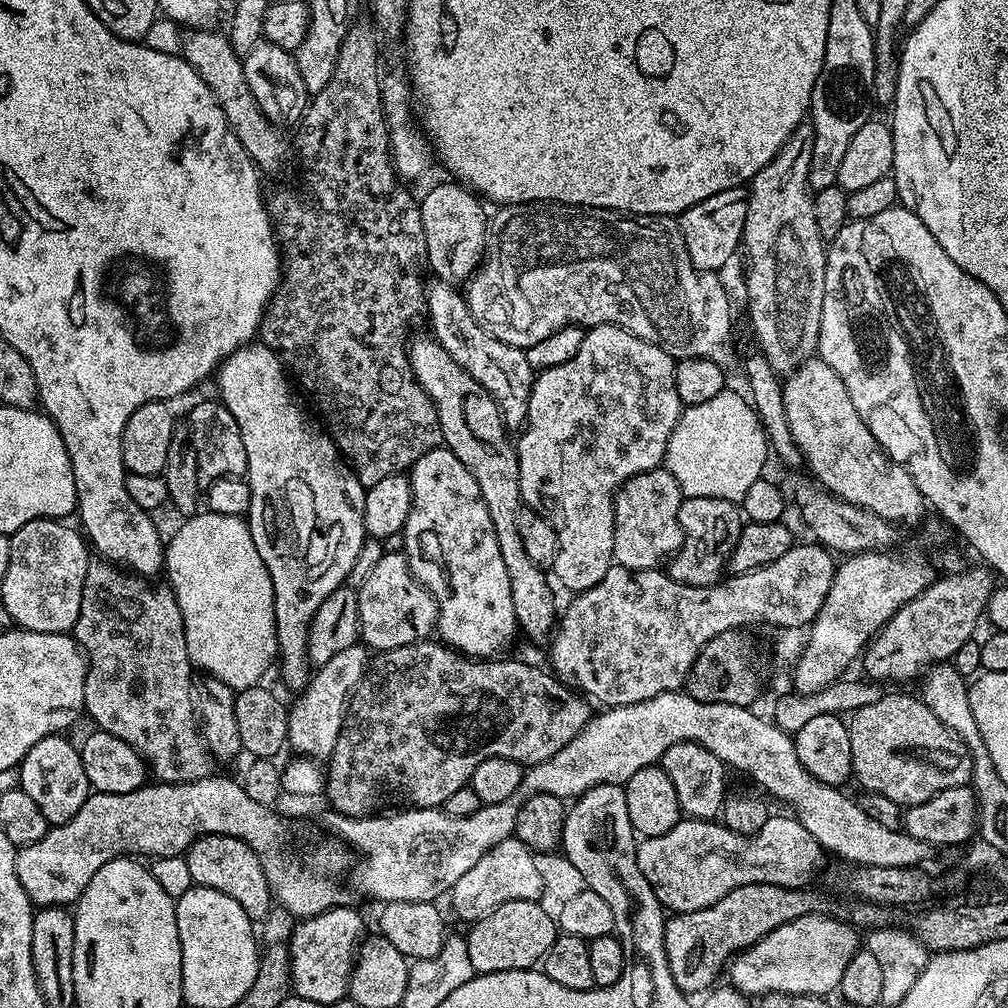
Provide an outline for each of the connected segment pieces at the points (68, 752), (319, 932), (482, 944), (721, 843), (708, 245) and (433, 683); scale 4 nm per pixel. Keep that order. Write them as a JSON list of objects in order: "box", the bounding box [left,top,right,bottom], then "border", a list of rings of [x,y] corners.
[{"box":[18,735,90,826],"border":[[[67,735],[44,736],[21,758],[18,771],[20,773],[19,788],[38,805],[49,825],[55,826],[70,822],[78,810],[82,810],[82,802],[90,795],[86,770],[82,770],[80,749],[75,743],[67,740]]]},{"box":[287,906,365,1006],"border":[[[352,906],[331,908],[317,916],[301,919],[287,941],[290,954],[292,992],[310,1002],[322,1002],[330,1006],[348,996],[348,983],[356,954],[365,939],[364,920]]]},{"box":[466,900,558,974],"border":[[[519,900],[518,902],[506,902],[506,906],[498,906],[498,910],[494,910],[494,914],[486,914],[486,918],[475,921],[475,923],[473,923],[469,928],[472,929],[470,929],[469,932],[466,932],[466,939],[469,946],[471,965],[476,974],[479,974],[481,972],[505,972],[506,970],[518,970],[519,968],[535,969],[537,965],[539,965],[541,961],[543,961],[546,950],[550,950],[550,946],[554,946],[554,942],[556,941],[556,937],[558,935],[557,921],[546,914],[545,911],[542,910],[542,906],[539,904],[539,902],[535,900]]]},{"box":[636,815,826,914],"border":[[[769,815],[762,830],[758,830],[753,836],[738,834],[716,820],[681,818],[666,834],[639,841],[636,849],[638,870],[646,874],[646,882],[650,882],[654,894],[658,894],[661,904],[672,914],[714,906],[718,898],[726,898],[726,894],[730,894],[730,890],[738,890],[738,886],[769,884],[783,888],[804,888],[811,885],[808,883],[811,882],[812,875],[823,866],[826,851],[795,815],[787,815]]]},{"box":[678,186,749,273],"border":[[[744,186],[722,190],[680,213],[678,223],[686,242],[686,254],[690,254],[690,262],[694,262],[700,272],[719,273],[720,267],[735,252],[737,255],[744,238],[748,194],[749,189]]]},{"box":[326,638,594,816],"border":[[[432,638],[379,653],[369,663],[364,680],[356,687],[356,692],[348,701],[348,713],[344,715],[344,725],[338,734],[338,742],[334,742],[334,750],[326,764],[326,797],[328,796],[329,802],[332,803],[331,811],[342,816],[373,815],[379,809],[376,807],[379,806],[380,799],[387,792],[397,792],[405,800],[403,803],[413,808],[440,808],[455,791],[471,781],[474,769],[482,762],[486,762],[486,758],[510,758],[525,766],[541,764],[546,762],[546,758],[554,758],[554,754],[558,754],[558,750],[562,750],[562,746],[566,746],[570,738],[577,736],[588,725],[594,712],[593,709],[588,709],[589,701],[579,691],[561,682],[551,671],[543,672],[542,669],[535,668],[532,664],[523,664],[520,660],[500,659],[504,658],[466,656]]]}]

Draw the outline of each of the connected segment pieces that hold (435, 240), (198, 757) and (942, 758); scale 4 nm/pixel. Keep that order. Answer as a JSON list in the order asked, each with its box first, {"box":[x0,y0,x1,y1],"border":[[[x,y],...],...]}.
[{"box":[418,182,490,286],"border":[[[459,182],[451,183],[434,185],[424,197],[419,197],[418,203],[422,230],[426,234],[427,267],[432,267],[435,277],[460,286],[475,276],[486,255],[490,243],[490,216],[484,213],[485,205],[477,193]]]},{"box":[74,558,214,784],"border":[[[96,558],[91,561],[88,565],[88,569],[86,570],[86,582],[82,586],[82,610],[78,610],[78,622],[76,623],[74,629],[74,639],[77,644],[80,646],[81,652],[84,653],[85,661],[88,665],[88,673],[86,674],[86,686],[84,687],[84,712],[86,716],[89,716],[90,719],[93,720],[95,727],[102,732],[109,732],[110,734],[114,734],[114,738],[122,738],[122,742],[126,742],[130,747],[135,750],[144,760],[147,771],[149,773],[152,772],[157,781],[162,784],[181,784],[182,782],[190,782],[191,780],[202,780],[207,776],[213,775],[214,768],[212,768],[212,764],[214,765],[214,757],[211,752],[209,752],[208,748],[204,744],[204,737],[200,735],[200,726],[198,723],[198,717],[196,715],[196,703],[192,701],[192,685],[194,683],[194,675],[192,676],[192,672],[194,673],[194,665],[192,659],[188,657],[188,635],[186,634],[186,630],[184,629],[184,619],[182,618],[182,610],[178,606],[178,598],[172,593],[171,587],[167,583],[161,582],[161,584],[152,584],[156,582],[149,582],[145,577],[137,576],[103,558]]]},{"box":[848,694,972,806],"border":[[[886,694],[870,706],[862,706],[851,713],[848,724],[850,754],[855,779],[860,779],[864,792],[886,794],[895,804],[911,806],[934,798],[936,792],[965,787],[972,778],[972,759],[966,746],[925,706],[923,699],[912,696]]]}]

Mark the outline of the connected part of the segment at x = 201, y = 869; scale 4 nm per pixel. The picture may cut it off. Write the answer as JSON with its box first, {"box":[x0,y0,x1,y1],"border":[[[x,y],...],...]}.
{"box":[186,836,274,922],"border":[[[199,836],[186,853],[193,885],[218,890],[226,898],[234,898],[253,922],[260,922],[274,909],[274,897],[266,882],[262,862],[245,840],[233,836]]]}

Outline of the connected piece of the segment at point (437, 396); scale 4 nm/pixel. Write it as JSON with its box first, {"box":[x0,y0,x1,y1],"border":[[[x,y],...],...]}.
{"box":[408,334,558,644],"border":[[[425,334],[411,341],[408,346],[408,361],[416,381],[426,390],[434,402],[438,422],[442,430],[443,447],[448,448],[474,474],[478,490],[482,490],[482,502],[490,510],[490,520],[494,522],[494,532],[498,534],[498,546],[502,550],[502,562],[506,562],[506,574],[510,574],[510,594],[514,598],[514,614],[519,631],[524,632],[540,644],[553,635],[558,624],[556,596],[548,585],[545,569],[534,566],[522,546],[518,534],[518,514],[525,507],[520,489],[520,471],[516,457],[516,445],[510,429],[500,414],[498,402],[474,379],[447,350],[431,335]]]}

